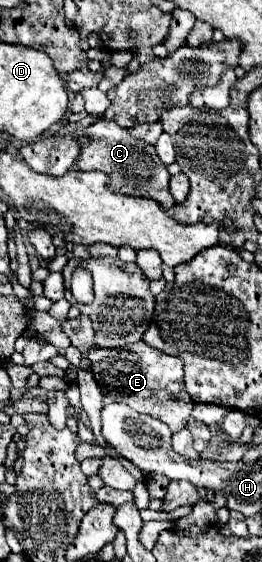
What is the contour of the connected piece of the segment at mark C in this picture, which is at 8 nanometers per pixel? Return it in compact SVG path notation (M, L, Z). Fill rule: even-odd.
M97 119L87 127L89 141L81 145L81 153L75 161L75 167L79 171L103 171L105 175L115 181L115 191L125 195L139 195L139 197L151 197L159 201L165 209L171 209L175 205L173 195L169 193L169 171L167 165L157 157L155 145L149 145L145 141L139 141L131 135L131 129L119 127L113 121Z

